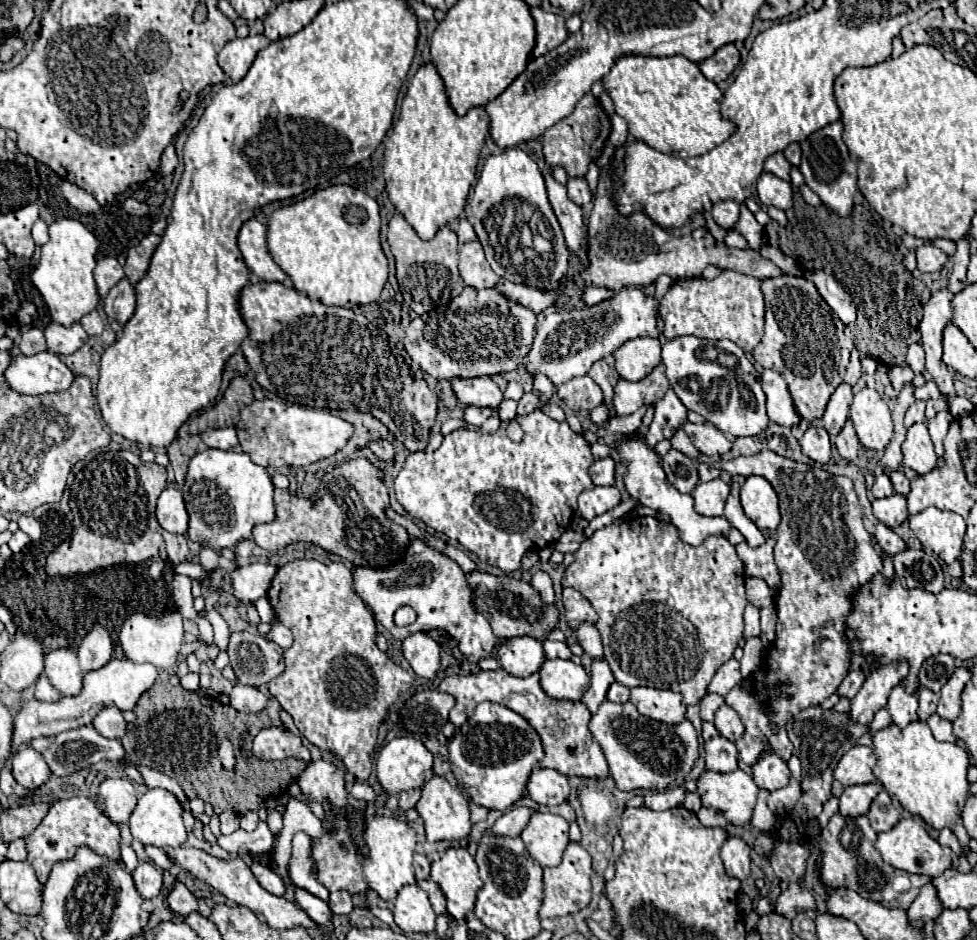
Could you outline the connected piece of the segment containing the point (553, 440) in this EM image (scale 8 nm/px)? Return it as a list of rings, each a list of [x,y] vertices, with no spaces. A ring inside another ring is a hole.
[[[543,411],[517,417],[517,421],[525,433],[521,443],[513,443],[507,435],[503,435],[507,433],[507,423],[503,423],[491,435],[455,429],[443,437],[439,449],[431,453],[421,451],[407,455],[403,469],[395,477],[395,497],[413,519],[423,521],[437,533],[447,535],[451,541],[459,541],[479,561],[499,567],[505,573],[519,569],[525,551],[537,551],[547,545],[555,545],[571,525],[571,519],[577,511],[579,493],[593,487],[589,467],[595,459],[581,435],[573,433],[567,423],[547,417]]]

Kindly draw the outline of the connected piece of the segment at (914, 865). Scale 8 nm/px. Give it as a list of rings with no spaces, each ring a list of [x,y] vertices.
[[[901,819],[893,829],[877,833],[875,849],[881,853],[881,857],[883,857],[885,863],[893,865],[895,869],[903,869],[907,873],[923,873],[923,875],[929,875],[929,877],[939,877],[945,869],[951,869],[953,851],[949,847],[941,847],[913,819]]]

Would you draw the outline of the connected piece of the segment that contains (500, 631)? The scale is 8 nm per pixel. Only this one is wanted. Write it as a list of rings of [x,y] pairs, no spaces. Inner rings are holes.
[[[471,571],[465,575],[469,587],[473,589],[473,607],[491,619],[491,629],[499,639],[511,639],[517,635],[529,635],[539,641],[547,637],[551,629],[555,629],[559,621],[559,611],[555,605],[543,605],[539,593],[525,581],[513,577],[497,577],[481,571]]]

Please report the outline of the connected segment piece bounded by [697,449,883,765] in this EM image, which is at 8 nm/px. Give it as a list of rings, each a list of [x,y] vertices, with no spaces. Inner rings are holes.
[[[769,449],[733,461],[715,461],[707,455],[697,457],[697,461],[707,461],[717,469],[725,469],[733,477],[761,475],[773,485],[781,499],[779,507],[783,519],[773,533],[777,539],[775,563],[781,573],[781,589],[777,595],[777,639],[769,647],[761,669],[753,675],[755,693],[745,693],[741,685],[737,685],[725,701],[745,723],[743,739],[735,743],[743,763],[753,765],[761,757],[765,741],[769,741],[771,749],[777,751],[781,759],[789,761],[793,747],[785,733],[785,723],[793,713],[825,701],[845,679],[849,671],[849,651],[843,631],[845,615],[853,607],[849,597],[883,569],[881,557],[873,549],[871,535],[863,527],[863,513],[851,479],[829,475],[817,467],[813,473],[809,465],[781,457]],[[765,711],[771,711],[771,717],[779,727],[777,733],[771,731]]]

